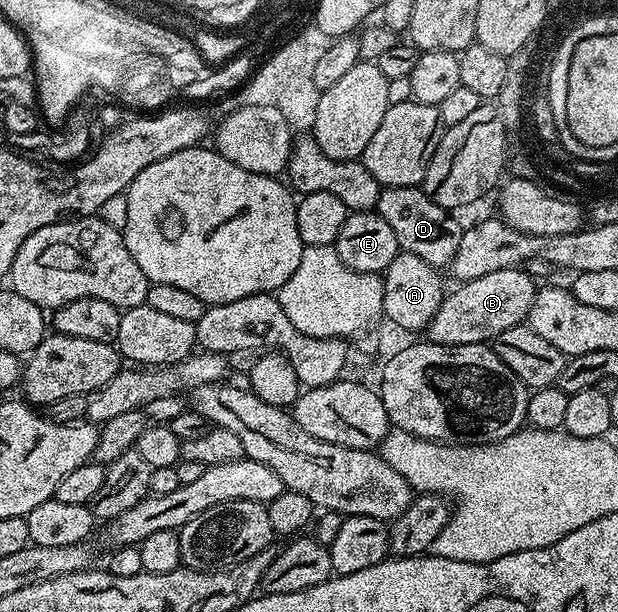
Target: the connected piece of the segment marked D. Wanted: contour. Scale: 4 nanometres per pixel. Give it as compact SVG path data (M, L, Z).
M419 187L384 188L375 211L386 222L390 222L390 230L394 230L396 240L401 249L426 262L437 270L451 265L454 254L458 254L458 246L464 237L464 228L455 220L453 213L447 208L438 206L431 200L428 193Z

